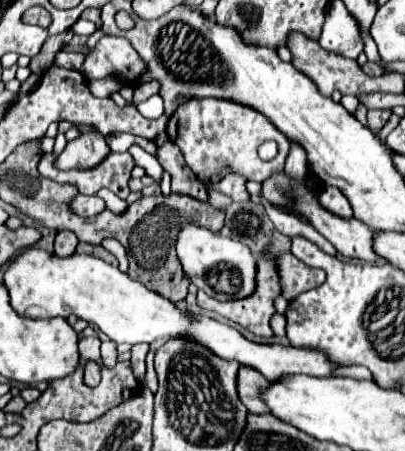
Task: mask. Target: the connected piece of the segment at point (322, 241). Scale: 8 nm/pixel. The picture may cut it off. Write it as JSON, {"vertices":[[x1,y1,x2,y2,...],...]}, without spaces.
{"vertices":[[265,205,265,209,267,209,269,219,271,219,273,225,277,227,277,231,281,231,283,235,293,237,295,233,303,233,305,239,309,239,309,241,313,241,315,245,319,245,325,253,329,253,329,255,333,255,333,257,337,255,335,247,333,247,321,233,317,233,309,223,301,223,297,217,287,215,287,213,281,213,281,211,277,211,277,209,271,207,271,205]]}

